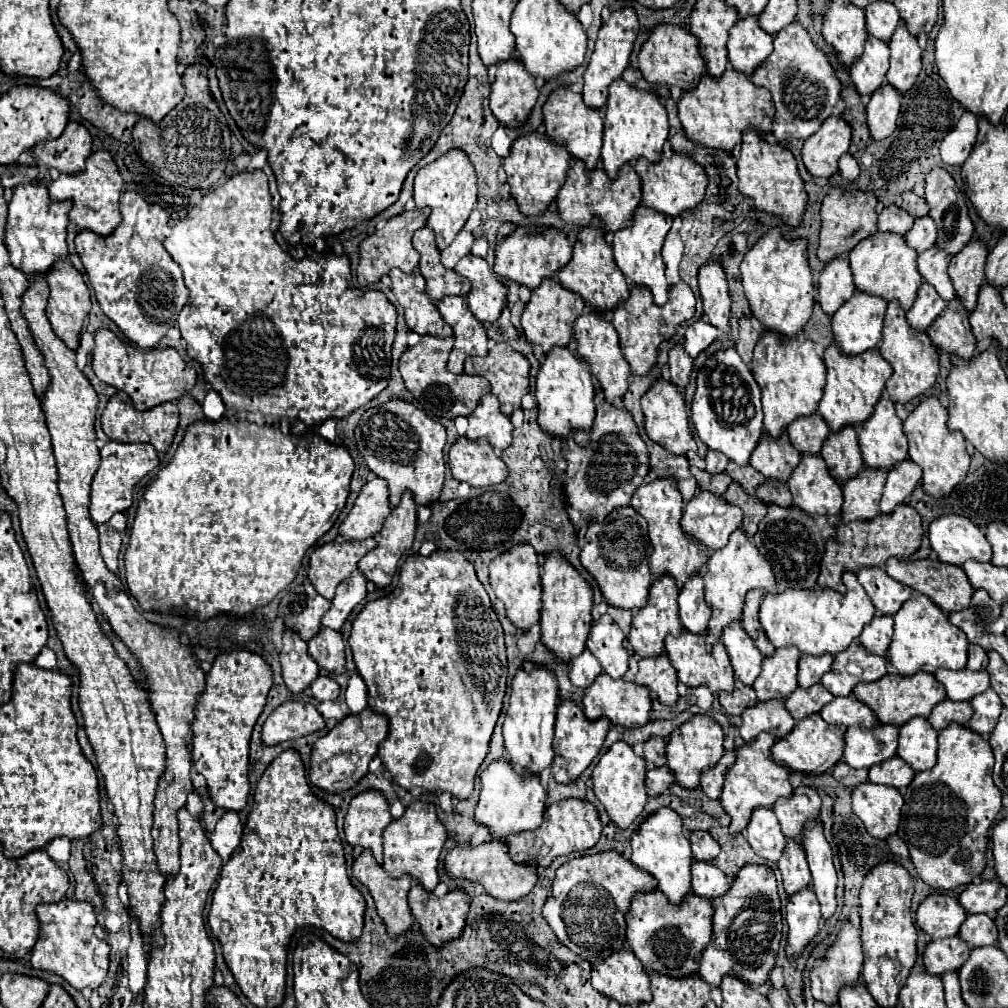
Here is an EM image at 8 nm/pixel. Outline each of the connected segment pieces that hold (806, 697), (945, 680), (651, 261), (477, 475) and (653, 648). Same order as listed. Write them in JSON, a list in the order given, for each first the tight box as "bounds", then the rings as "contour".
[{"bounds":[786,684,832,720],"contour":[[[814,684],[808,690],[796,688],[790,698],[786,700],[786,710],[790,712],[790,716],[794,720],[802,720],[810,714],[816,714],[822,710],[822,706],[826,706],[828,702],[832,702],[832,694],[828,694],[828,690],[822,684]]]},{"bounds":[934,668,990,702],"contour":[[[940,668],[936,670],[934,678],[938,678],[938,682],[944,686],[946,690],[946,698],[954,700],[954,702],[962,702],[962,700],[972,700],[976,694],[982,694],[984,690],[990,688],[990,678],[986,670],[946,670]]]},{"bounds":[614,206,672,306],"contour":[[[640,206],[634,214],[634,224],[630,228],[618,230],[614,234],[614,262],[618,264],[618,268],[622,270],[622,274],[636,286],[644,286],[652,292],[654,304],[662,306],[668,300],[668,284],[666,284],[666,276],[664,276],[664,262],[660,256],[662,244],[666,240],[666,234],[672,226],[672,218],[668,218],[666,214],[656,212],[654,208],[646,208]]]},{"bounds":[450,438,508,488],"contour":[[[458,438],[458,442],[450,448],[450,472],[452,472],[454,480],[468,482],[474,488],[500,484],[508,478],[508,468],[502,462],[502,458],[494,452],[494,448],[486,440],[472,442],[468,438]]]},{"bounds":[628,576,682,658],"contour":[[[660,576],[652,590],[650,590],[650,598],[648,604],[644,608],[640,608],[634,618],[632,618],[632,628],[628,634],[628,642],[632,646],[632,652],[638,654],[640,658],[648,658],[648,656],[660,656],[664,652],[664,638],[668,634],[678,636],[682,634],[682,626],[678,622],[678,586],[670,576]]]}]

